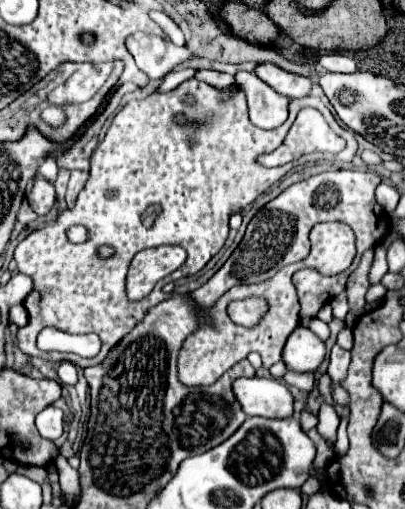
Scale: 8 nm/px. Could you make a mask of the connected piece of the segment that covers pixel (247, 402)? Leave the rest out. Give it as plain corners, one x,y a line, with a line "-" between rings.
242,377
232,385
236,399
240,401
246,415
258,415
268,419
286,419
294,413
294,397
286,385
276,379

